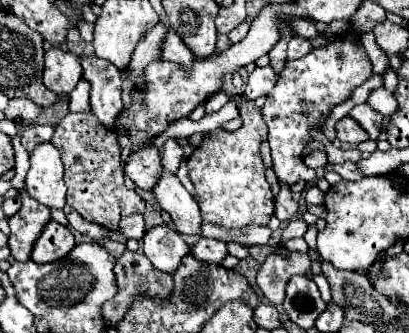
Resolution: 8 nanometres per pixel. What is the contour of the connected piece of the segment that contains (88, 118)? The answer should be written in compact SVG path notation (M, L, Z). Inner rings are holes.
M68 113L54 127L52 141L62 153L64 183L68 187L66 201L86 221L116 231L122 217L130 213L144 213L144 199L124 185L124 171L120 167L120 145L114 129L106 129L106 125L102 125L92 113Z

